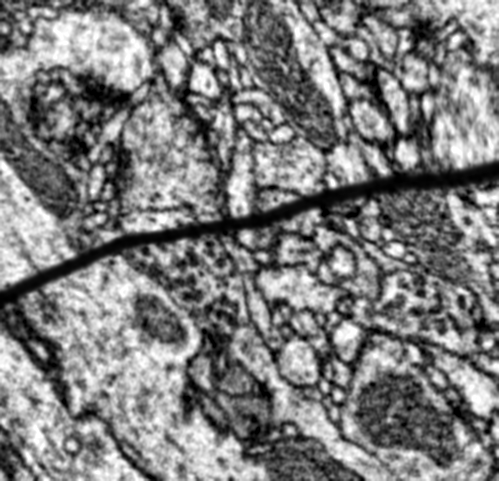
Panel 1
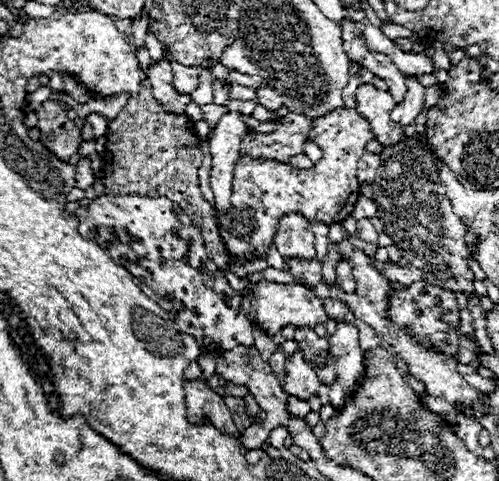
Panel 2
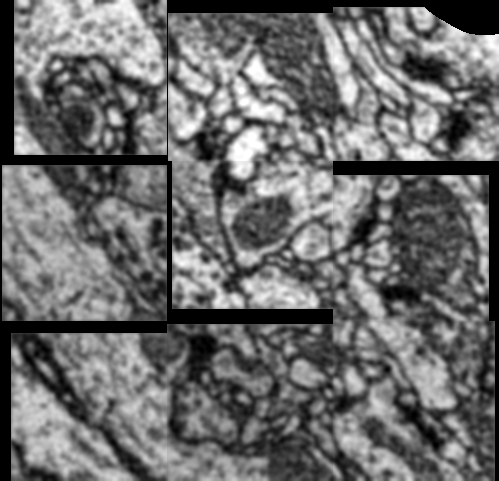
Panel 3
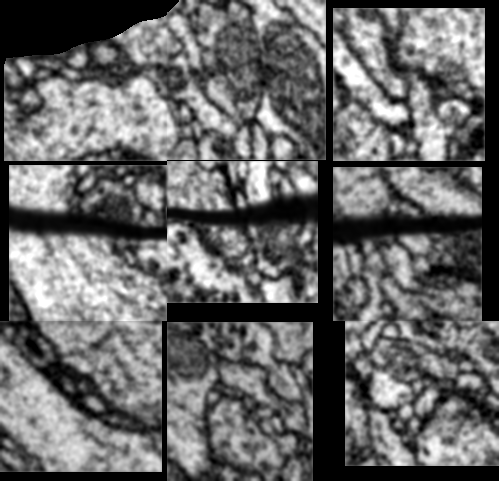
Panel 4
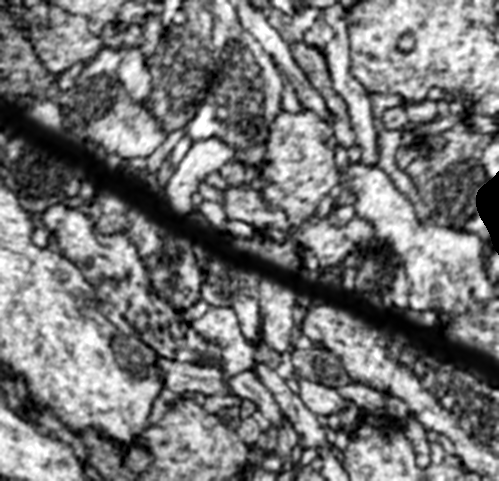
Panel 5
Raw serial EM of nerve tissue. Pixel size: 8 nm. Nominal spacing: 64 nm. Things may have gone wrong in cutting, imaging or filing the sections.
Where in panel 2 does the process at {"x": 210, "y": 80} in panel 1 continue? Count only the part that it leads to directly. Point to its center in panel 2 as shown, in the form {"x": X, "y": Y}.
{"x": 186, "y": 80}

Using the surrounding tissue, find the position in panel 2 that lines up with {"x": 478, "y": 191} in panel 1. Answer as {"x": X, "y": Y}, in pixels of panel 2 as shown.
{"x": 472, "y": 190}

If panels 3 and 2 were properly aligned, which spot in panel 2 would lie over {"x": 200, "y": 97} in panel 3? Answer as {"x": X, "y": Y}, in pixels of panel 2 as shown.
{"x": 187, "y": 85}

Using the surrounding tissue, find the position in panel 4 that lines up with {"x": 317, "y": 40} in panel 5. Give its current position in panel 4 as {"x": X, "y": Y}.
{"x": 362, "y": 19}

